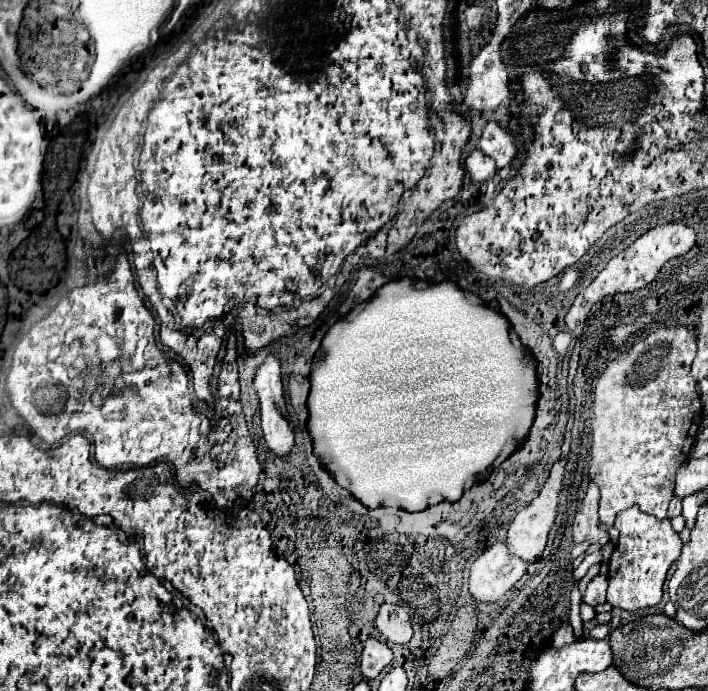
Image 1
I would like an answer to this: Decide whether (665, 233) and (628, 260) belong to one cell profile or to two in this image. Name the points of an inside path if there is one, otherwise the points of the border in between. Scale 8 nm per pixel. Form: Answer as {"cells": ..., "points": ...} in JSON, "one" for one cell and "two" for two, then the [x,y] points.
{"cells":"one","points":[[644,252],[632,262]]}

